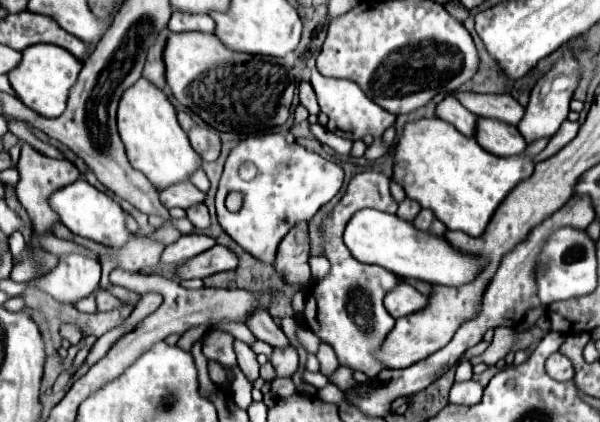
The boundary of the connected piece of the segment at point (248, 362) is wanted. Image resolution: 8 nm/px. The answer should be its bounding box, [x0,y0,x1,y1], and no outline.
[234,340,260,382]

